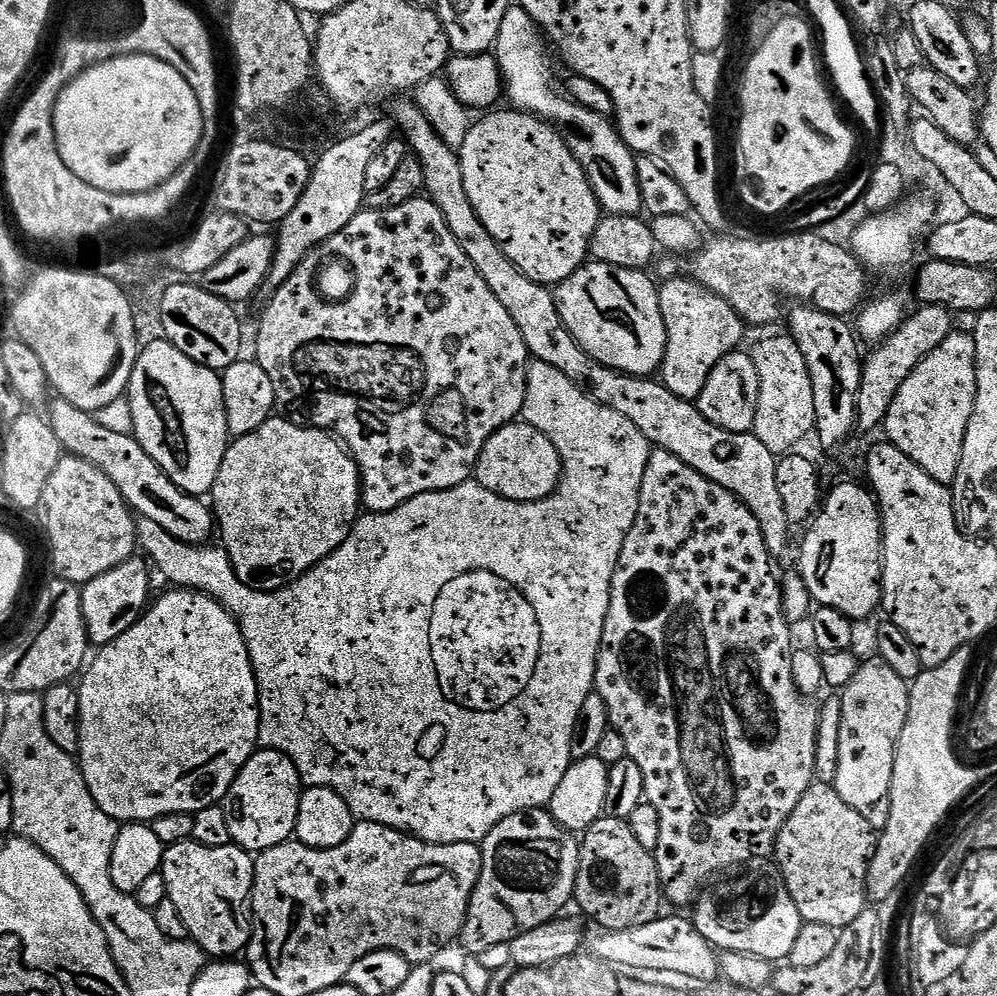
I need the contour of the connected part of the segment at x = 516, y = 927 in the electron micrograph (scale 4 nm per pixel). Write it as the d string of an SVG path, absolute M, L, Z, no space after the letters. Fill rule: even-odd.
M527 808L518 814L510 814L510 818L502 818L502 822L498 822L480 844L482 874L468 903L466 922L460 931L458 944L472 954L479 954L482 950L490 950L490 946L510 943L520 932L534 930L534 926L557 919L563 913L560 911L573 903L576 894L580 846L581 841L544 808Z

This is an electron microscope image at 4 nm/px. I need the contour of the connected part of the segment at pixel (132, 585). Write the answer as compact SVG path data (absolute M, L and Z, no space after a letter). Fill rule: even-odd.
M133 558L81 587L82 618L93 645L103 646L114 642L118 634L126 634L130 626L138 623L150 603L148 591L152 588L152 580L148 577L148 572L150 573L150 564L147 559Z

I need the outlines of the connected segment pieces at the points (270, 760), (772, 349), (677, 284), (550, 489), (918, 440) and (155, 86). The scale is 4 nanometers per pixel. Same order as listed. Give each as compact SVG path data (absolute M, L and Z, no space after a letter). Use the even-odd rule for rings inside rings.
M272 748L253 752L222 801L232 843L259 854L293 839L301 791L300 775L288 756Z
M791 335L768 336L750 348L754 366L758 370L758 410L754 435L766 450L788 454L799 440L813 435L814 386L810 386L810 374L806 370L806 358L792 341Z
M691 278L668 280L659 285L662 322L666 322L666 355L662 365L662 383L678 398L696 401L710 378L710 370L741 347L746 325L739 314L718 294L703 288Z
M513 422L502 426L484 444L480 457L476 463L474 473L475 483L483 486L486 490L496 492L502 498L514 502L534 502L552 495L560 487L560 449L557 441L547 432L540 432L527 422Z
M952 331L902 382L902 390L894 398L890 410L886 414L882 425L887 443L893 444L906 458L913 460L918 467L926 470L930 478L934 478L939 484L952 485L958 474L958 462L962 458L962 446L966 438L966 430L970 422L970 414L974 414L974 402L976 401L976 343L971 334Z
M113 56L112 59L104 60L93 68L87 68L61 90L52 121L56 131L58 154L62 154L62 162L66 166L70 166L70 170L74 170L74 174L78 174L78 178L82 178L82 182L103 192L114 194L138 194L146 190L154 190L159 184L166 182L166 178L173 176L187 160L191 160L197 155L196 147L201 147L204 139L202 110L198 106L198 98L194 94L194 90L190 90L190 82L186 82L186 78L182 78L182 74L178 74L178 70L174 70L174 66L153 56Z

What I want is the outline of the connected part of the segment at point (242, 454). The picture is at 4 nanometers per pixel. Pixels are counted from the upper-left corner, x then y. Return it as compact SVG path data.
M279 418L267 420L258 430L245 436L235 437L228 445L226 458L222 458L222 470L218 470L218 478L210 493L210 507L214 513L215 527L218 529L218 540L220 536L219 543L228 552L230 562L234 566L234 574L238 574L240 581L253 588L255 592L276 592L294 583L300 576L304 576L315 564L322 562L334 550L338 550L342 542L346 542L353 524L362 512L360 468L352 459L348 449L335 436L323 432L320 428L305 426L303 423L295 424L292 421L295 419L292 418L284 419L288 420L279 420Z

